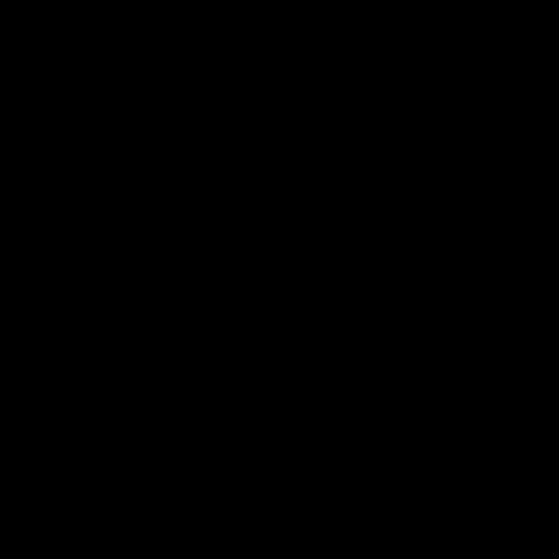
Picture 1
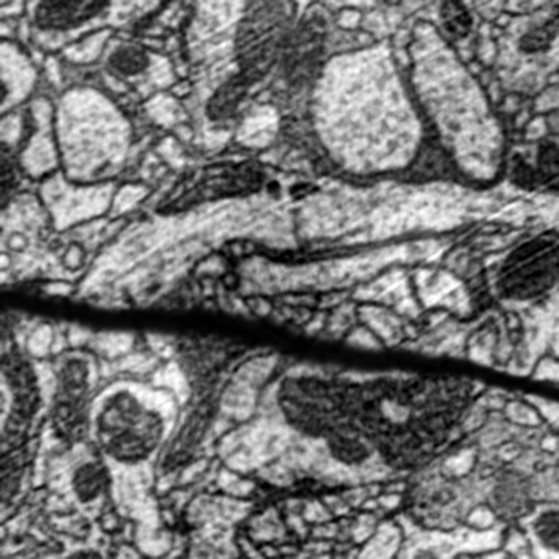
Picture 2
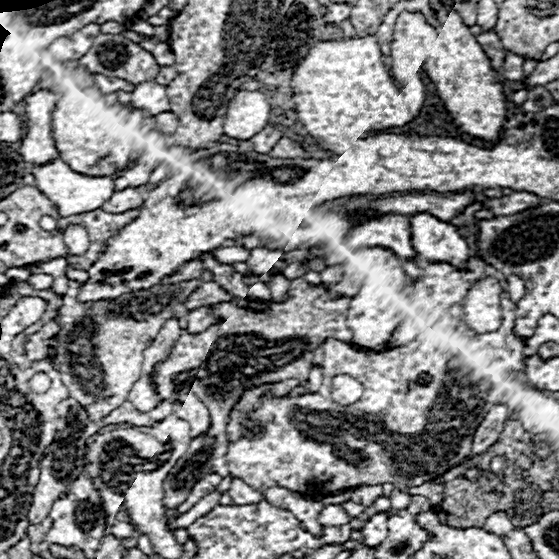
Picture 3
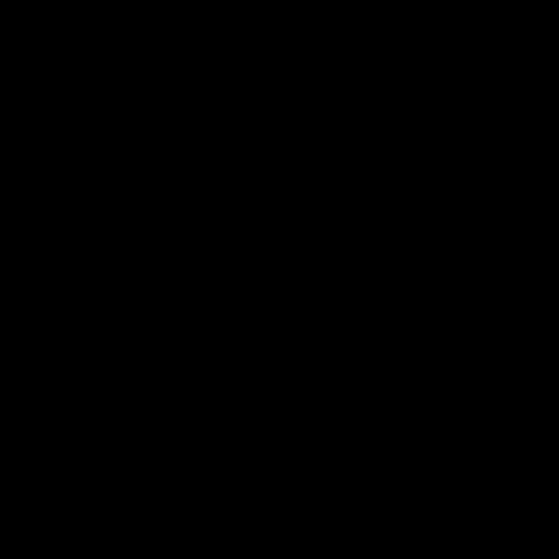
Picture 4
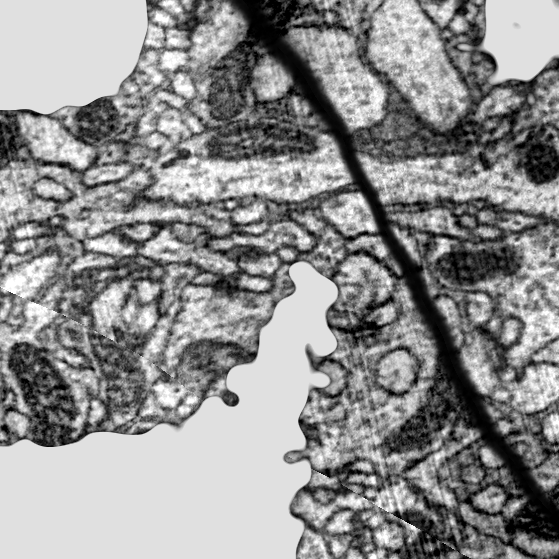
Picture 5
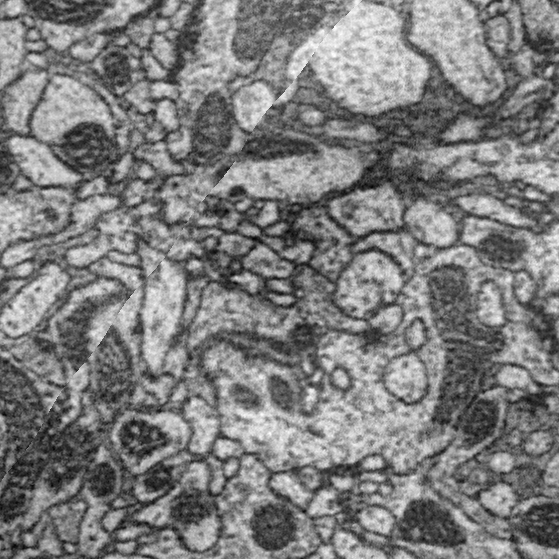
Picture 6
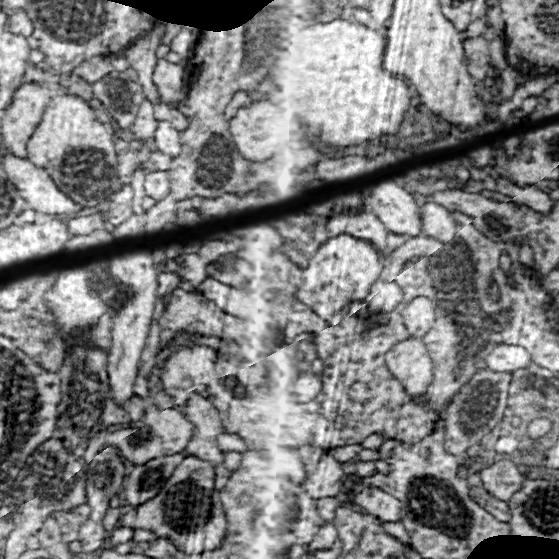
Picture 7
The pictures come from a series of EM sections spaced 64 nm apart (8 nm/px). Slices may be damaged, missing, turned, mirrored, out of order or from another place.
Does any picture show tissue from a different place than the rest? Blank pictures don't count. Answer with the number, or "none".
none

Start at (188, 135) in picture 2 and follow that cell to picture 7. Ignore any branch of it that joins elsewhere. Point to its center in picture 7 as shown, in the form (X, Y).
(167, 139)

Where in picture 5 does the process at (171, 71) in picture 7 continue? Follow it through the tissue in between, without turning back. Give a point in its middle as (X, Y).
(171, 5)

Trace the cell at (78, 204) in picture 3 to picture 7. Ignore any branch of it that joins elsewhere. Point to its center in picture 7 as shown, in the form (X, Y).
(35, 186)

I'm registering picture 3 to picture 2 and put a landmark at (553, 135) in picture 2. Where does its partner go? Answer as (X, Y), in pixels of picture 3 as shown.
(555, 103)

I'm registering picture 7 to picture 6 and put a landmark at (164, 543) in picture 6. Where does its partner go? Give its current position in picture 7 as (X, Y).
(163, 543)

